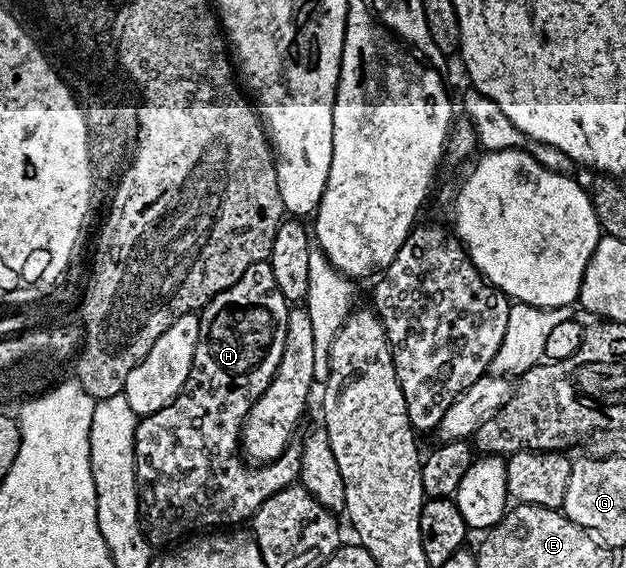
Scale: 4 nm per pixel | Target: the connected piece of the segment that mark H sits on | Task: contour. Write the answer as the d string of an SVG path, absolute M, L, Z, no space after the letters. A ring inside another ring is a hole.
M268 262L250 264L240 279L228 286L228 290L216 293L201 309L200 338L189 378L172 403L156 410L156 414L141 417L136 426L134 472L138 475L142 531L151 545L170 546L187 534L241 525L238 523L254 517L256 510L264 506L272 494L299 479L302 458L297 447L287 448L283 456L270 464L257 466L248 466L239 455L242 424L260 394L268 390L280 366L289 313L288 302L284 294L280 294L280 286L276 286L276 278Z

